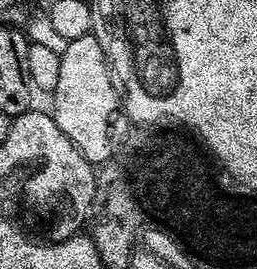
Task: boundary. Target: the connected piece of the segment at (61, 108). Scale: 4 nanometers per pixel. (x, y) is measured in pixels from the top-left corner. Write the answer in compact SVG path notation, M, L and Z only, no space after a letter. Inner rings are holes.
M90 32L78 39L66 41L60 56L59 84L55 84L51 95L51 113L59 128L63 128L63 132L73 141L75 148L81 150L84 158L88 162L100 164L116 152L117 133L121 130L122 122L119 117L119 91L109 61L105 59L105 50Z

